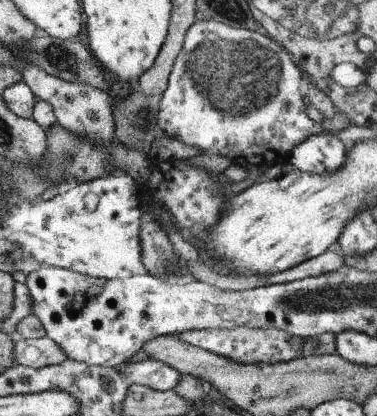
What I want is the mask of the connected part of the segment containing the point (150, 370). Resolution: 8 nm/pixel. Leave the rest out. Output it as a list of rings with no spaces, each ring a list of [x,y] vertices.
[[[151,357],[127,365],[120,373],[129,385],[145,385],[156,391],[173,390],[181,380],[181,375],[174,368]]]

